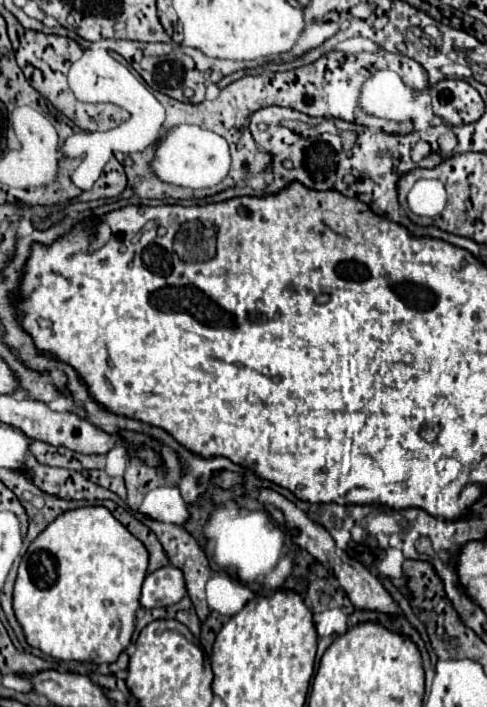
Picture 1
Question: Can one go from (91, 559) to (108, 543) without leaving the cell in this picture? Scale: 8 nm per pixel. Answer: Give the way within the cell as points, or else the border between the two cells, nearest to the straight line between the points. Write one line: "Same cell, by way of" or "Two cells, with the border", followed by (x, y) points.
Same cell, by way of (102, 555)

